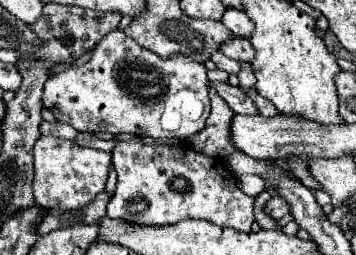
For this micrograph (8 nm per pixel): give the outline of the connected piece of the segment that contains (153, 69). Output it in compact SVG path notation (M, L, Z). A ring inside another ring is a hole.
M112 30L96 44L88 62L66 68L48 78L42 92L42 106L50 110L56 120L74 126L78 132L128 132L150 138L188 138L194 132L202 130L202 124L210 114L208 94L208 78L204 64L184 54L174 54L164 60L134 42L132 38L124 36L122 30Z

